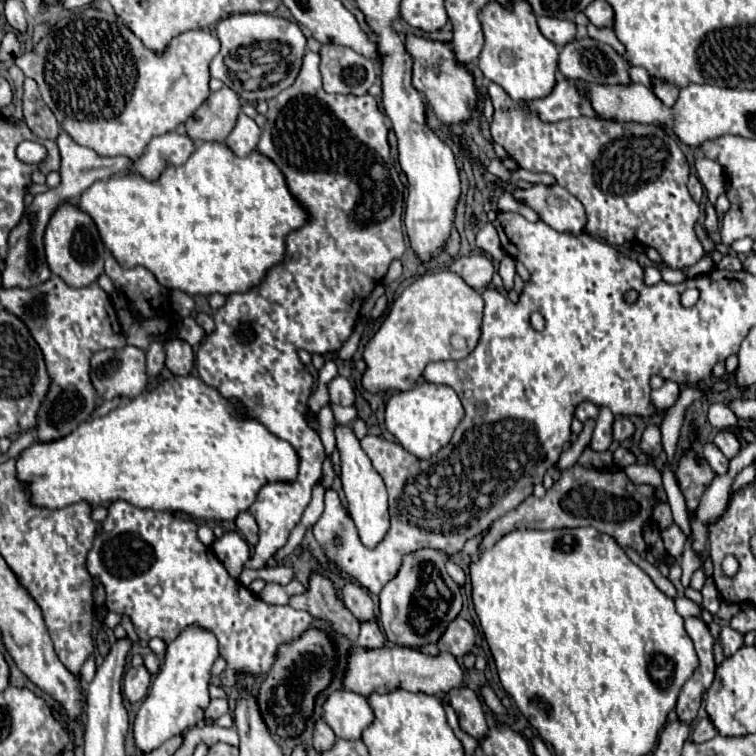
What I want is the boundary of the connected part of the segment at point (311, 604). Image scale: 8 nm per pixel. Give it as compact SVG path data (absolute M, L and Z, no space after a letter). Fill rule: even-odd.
M312 574L306 592L290 598L288 604L296 610L310 612L316 620L324 620L334 634L344 636L350 642L356 642L360 622L344 606L344 602L338 600L336 586L330 578L322 574Z

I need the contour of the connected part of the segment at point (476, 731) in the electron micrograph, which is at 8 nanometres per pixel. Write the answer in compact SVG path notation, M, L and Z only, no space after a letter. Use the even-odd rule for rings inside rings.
M460 688L460 690L450 690L448 698L454 712L458 714L460 728L468 732L472 738L482 740L486 736L488 726L486 726L486 718L478 694L470 688Z

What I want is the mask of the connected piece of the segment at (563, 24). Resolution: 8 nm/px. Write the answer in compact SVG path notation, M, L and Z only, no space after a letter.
M540 16L538 18L538 26L540 26L540 32L552 40L556 46L564 46L568 42L574 40L574 34L576 34L576 24L570 22L570 20L558 20L558 18L548 18L548 16Z

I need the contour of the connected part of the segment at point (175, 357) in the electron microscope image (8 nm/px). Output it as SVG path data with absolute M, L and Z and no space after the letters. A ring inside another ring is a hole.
M172 340L164 348L166 348L166 368L178 376L188 376L194 366L192 346L182 340Z

